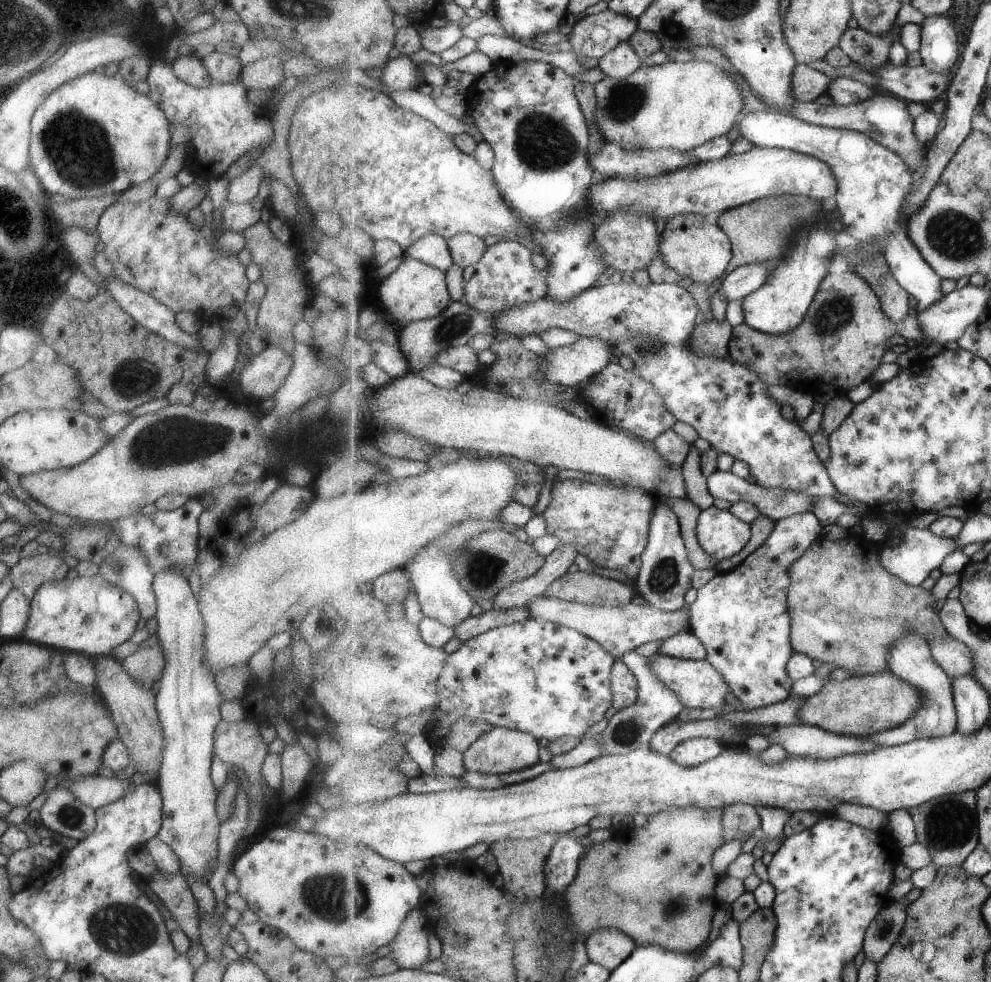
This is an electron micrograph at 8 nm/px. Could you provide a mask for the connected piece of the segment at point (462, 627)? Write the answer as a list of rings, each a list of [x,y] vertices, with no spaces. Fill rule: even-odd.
[[[528,606],[515,607],[506,611],[498,611],[492,608],[476,617],[465,619],[453,628],[456,630],[456,637],[463,642],[495,627],[518,623],[530,618]]]

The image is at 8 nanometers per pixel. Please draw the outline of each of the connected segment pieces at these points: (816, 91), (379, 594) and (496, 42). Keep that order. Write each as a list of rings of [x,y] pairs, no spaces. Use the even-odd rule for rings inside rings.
[[[800,64],[794,70],[792,93],[799,103],[811,102],[827,92],[831,81],[827,74],[814,70],[806,64]]]
[[[406,568],[391,569],[376,578],[368,588],[373,596],[385,604],[400,604],[409,598],[409,590],[413,586],[412,578],[405,572]]]
[[[483,35],[478,38],[478,49],[488,54],[494,62],[518,63],[529,60],[529,42],[521,42],[515,37]]]

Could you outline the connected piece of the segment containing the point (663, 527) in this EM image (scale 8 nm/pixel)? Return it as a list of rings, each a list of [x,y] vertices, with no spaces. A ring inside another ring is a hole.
[[[658,499],[651,519],[649,542],[642,554],[642,567],[635,579],[637,594],[643,595],[651,606],[659,610],[668,613],[680,611],[685,608],[685,594],[691,588],[695,569],[689,558],[678,514],[671,505],[661,504]]]

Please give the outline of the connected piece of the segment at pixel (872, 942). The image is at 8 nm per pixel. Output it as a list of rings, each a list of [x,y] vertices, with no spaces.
[[[914,887],[907,894],[907,907],[891,901],[885,905],[877,918],[871,922],[863,945],[865,958],[880,963],[885,955],[895,946],[906,925],[908,908],[920,896],[922,890]]]

